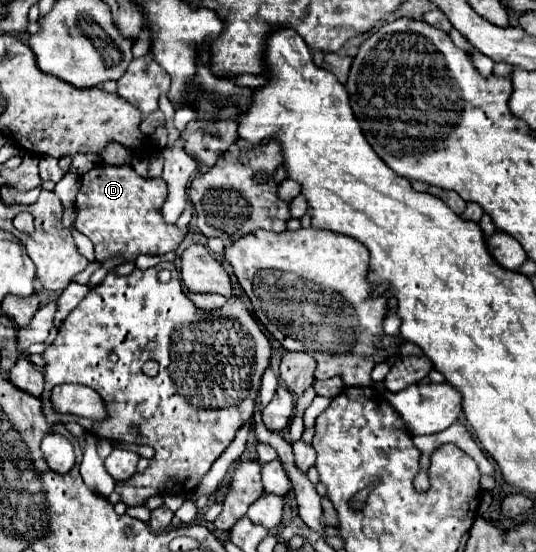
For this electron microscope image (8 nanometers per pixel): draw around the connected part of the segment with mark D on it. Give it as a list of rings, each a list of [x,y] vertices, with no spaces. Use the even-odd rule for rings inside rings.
[[[95,167],[81,177],[77,195],[75,227],[95,245],[95,259],[105,261],[113,255],[123,255],[125,261],[135,261],[137,255],[163,255],[177,251],[187,229],[165,223],[161,207],[167,199],[167,183],[163,179],[143,179],[131,167]]]

